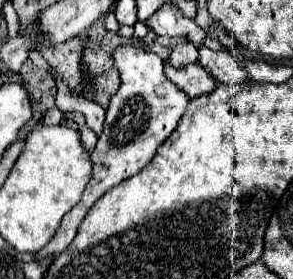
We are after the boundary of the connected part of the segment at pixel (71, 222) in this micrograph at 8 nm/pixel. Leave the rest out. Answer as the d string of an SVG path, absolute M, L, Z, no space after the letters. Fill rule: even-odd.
M123 46L113 52L113 62L121 74L121 86L109 100L109 110L105 118L103 132L99 142L91 154L93 158L93 180L85 188L85 194L65 220L61 222L55 238L35 256L47 258L63 252L75 238L79 224L83 222L87 210L111 188L119 186L123 180L137 174L143 166L147 166L155 154L155 150L167 140L167 136L177 128L181 116L185 114L191 98L175 86L163 72L163 60L157 54L149 54L151 50L145 46Z

